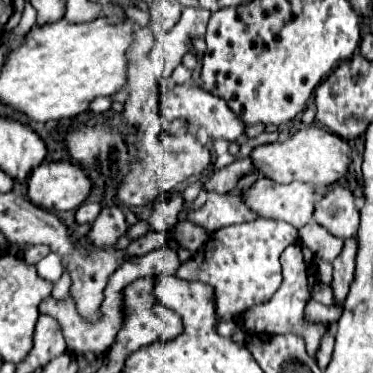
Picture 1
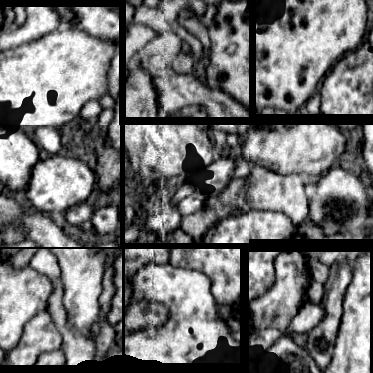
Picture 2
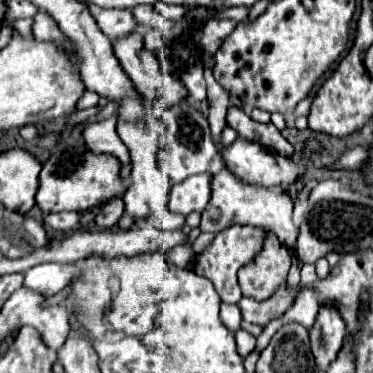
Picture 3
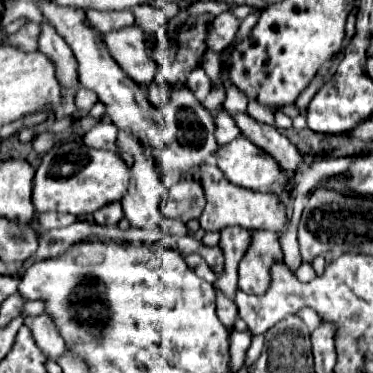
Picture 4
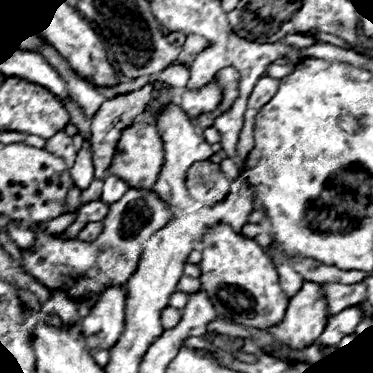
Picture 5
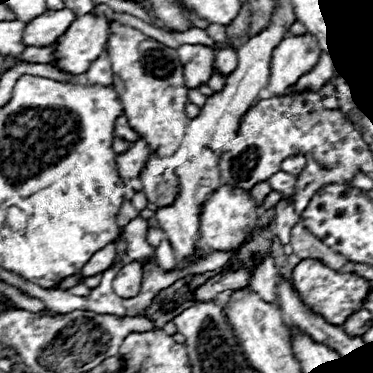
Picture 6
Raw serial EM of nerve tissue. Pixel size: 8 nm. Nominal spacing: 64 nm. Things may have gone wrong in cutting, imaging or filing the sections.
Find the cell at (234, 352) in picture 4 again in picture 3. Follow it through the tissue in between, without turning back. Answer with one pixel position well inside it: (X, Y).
(246, 342)

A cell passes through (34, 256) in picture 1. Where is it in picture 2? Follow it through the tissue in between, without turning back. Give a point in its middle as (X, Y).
(20, 261)

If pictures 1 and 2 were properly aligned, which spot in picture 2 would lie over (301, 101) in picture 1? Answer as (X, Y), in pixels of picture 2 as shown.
(308, 90)

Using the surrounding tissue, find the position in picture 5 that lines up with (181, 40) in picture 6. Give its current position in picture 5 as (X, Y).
(218, 330)

